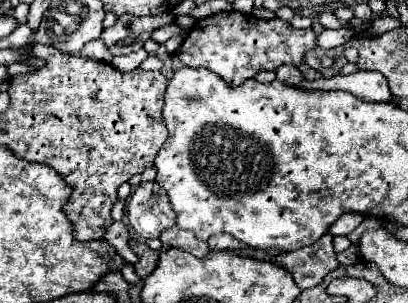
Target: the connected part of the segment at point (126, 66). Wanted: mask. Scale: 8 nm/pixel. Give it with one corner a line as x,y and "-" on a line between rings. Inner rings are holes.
145,50
141,52
135,52
135,54
129,54
129,56
115,56
111,60
111,64
119,70
119,72
133,72
135,68
139,68
139,64
147,58
149,54

